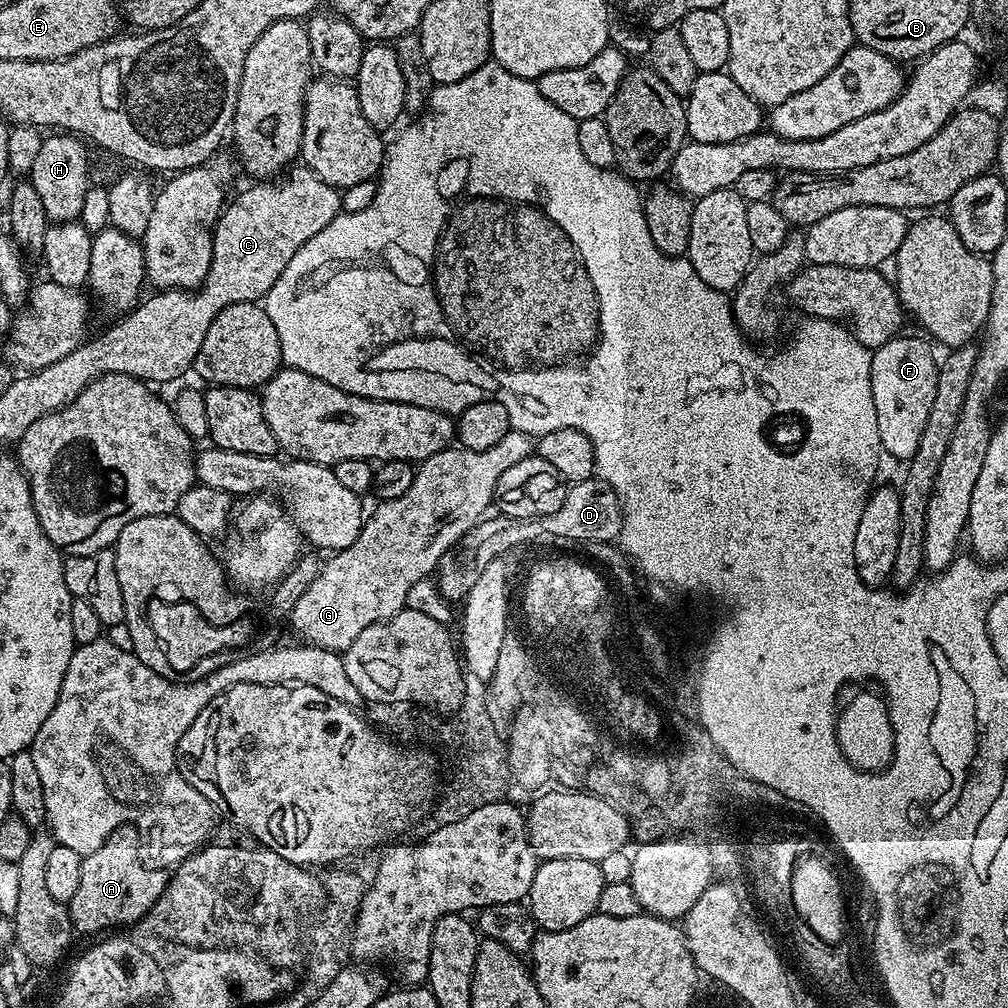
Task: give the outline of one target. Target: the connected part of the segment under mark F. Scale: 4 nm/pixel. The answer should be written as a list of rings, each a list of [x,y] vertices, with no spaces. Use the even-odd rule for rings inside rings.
[[[897,334],[890,342],[872,352],[872,377],[870,386],[874,390],[874,410],[878,414],[878,438],[880,447],[896,460],[907,462],[922,442],[922,430],[926,430],[926,418],[930,418],[930,406],[934,406],[934,394],[938,394],[938,356],[932,353],[933,345],[923,335],[904,336]]]

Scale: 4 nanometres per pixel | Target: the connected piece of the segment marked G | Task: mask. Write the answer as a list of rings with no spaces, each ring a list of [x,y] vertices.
[[[510,430],[490,450],[475,452],[449,446],[419,461],[412,473],[410,490],[402,498],[379,501],[365,519],[358,538],[341,552],[329,555],[321,573],[294,602],[290,622],[300,635],[297,637],[342,654],[366,626],[398,614],[405,608],[414,584],[429,579],[442,554],[480,523],[488,507],[493,507],[498,478],[533,452],[533,437]]]

